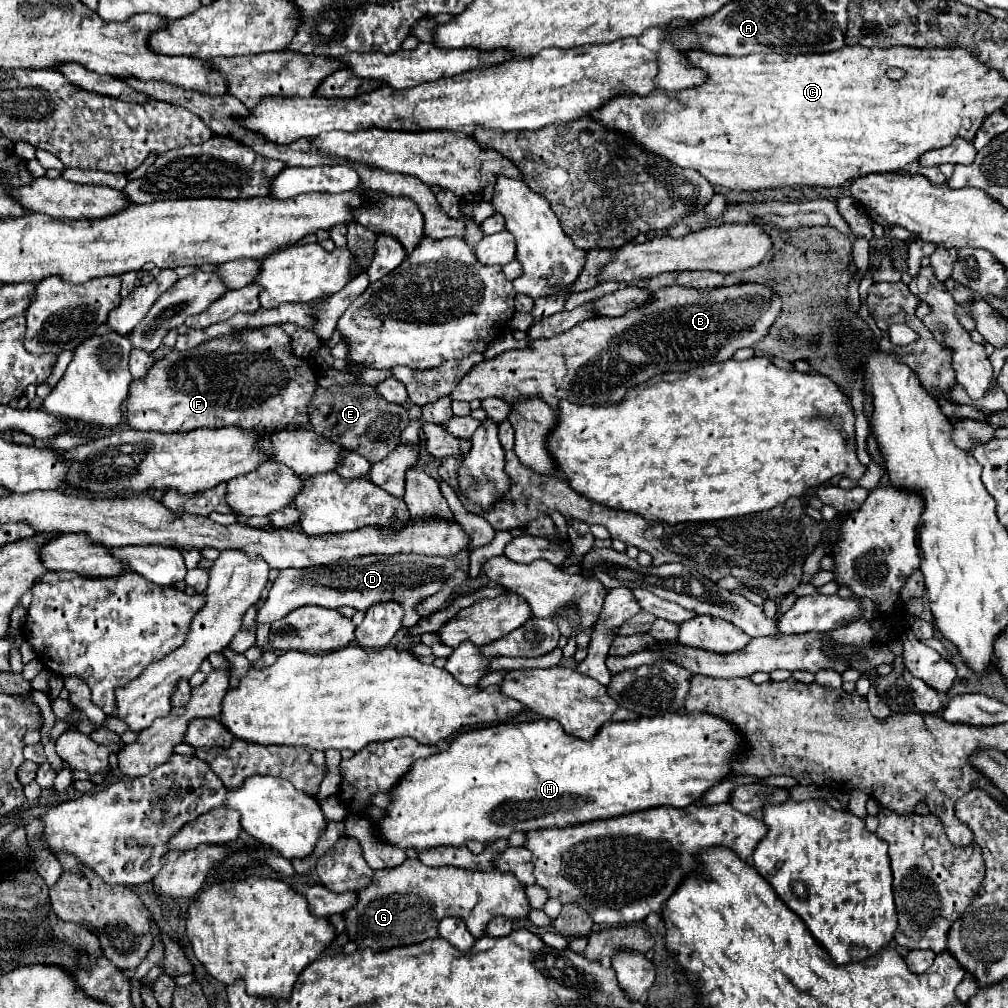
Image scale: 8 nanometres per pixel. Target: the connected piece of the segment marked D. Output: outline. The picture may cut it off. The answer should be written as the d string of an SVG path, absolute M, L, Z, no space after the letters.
M469 549L459 551L455 557L439 557L439 555L417 555L417 553L397 553L397 555L363 555L355 559L339 559L333 565L321 567L307 567L307 569L281 569L279 577L275 579L277 587L269 591L267 601L257 611L255 623L251 629L241 629L231 639L231 649L235 653L245 653L249 647L255 645L255 627L261 623L275 623L283 619L297 607L303 605L321 605L321 607L343 607L351 605L355 609L369 609L375 603L383 601L397 601L404 609L401 629L415 626L421 618L415 611L415 605L421 603L425 597L435 595L441 591L451 575L459 569L469 573Z

